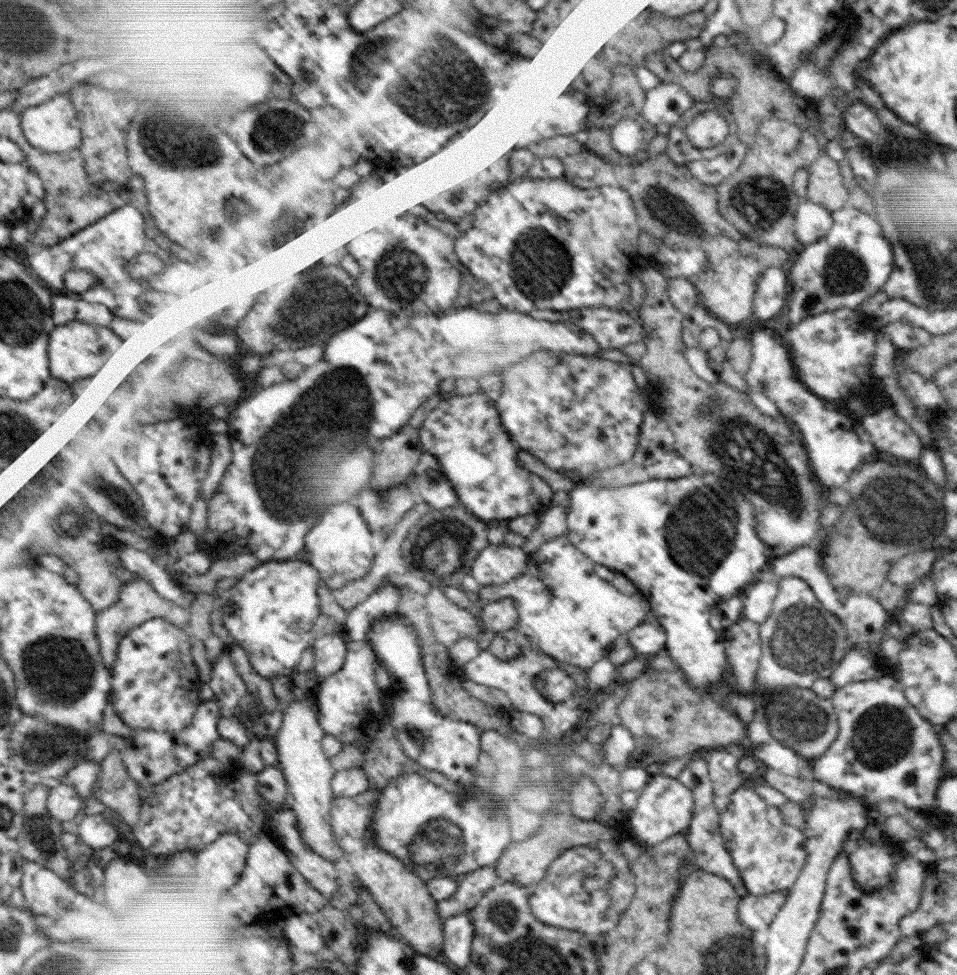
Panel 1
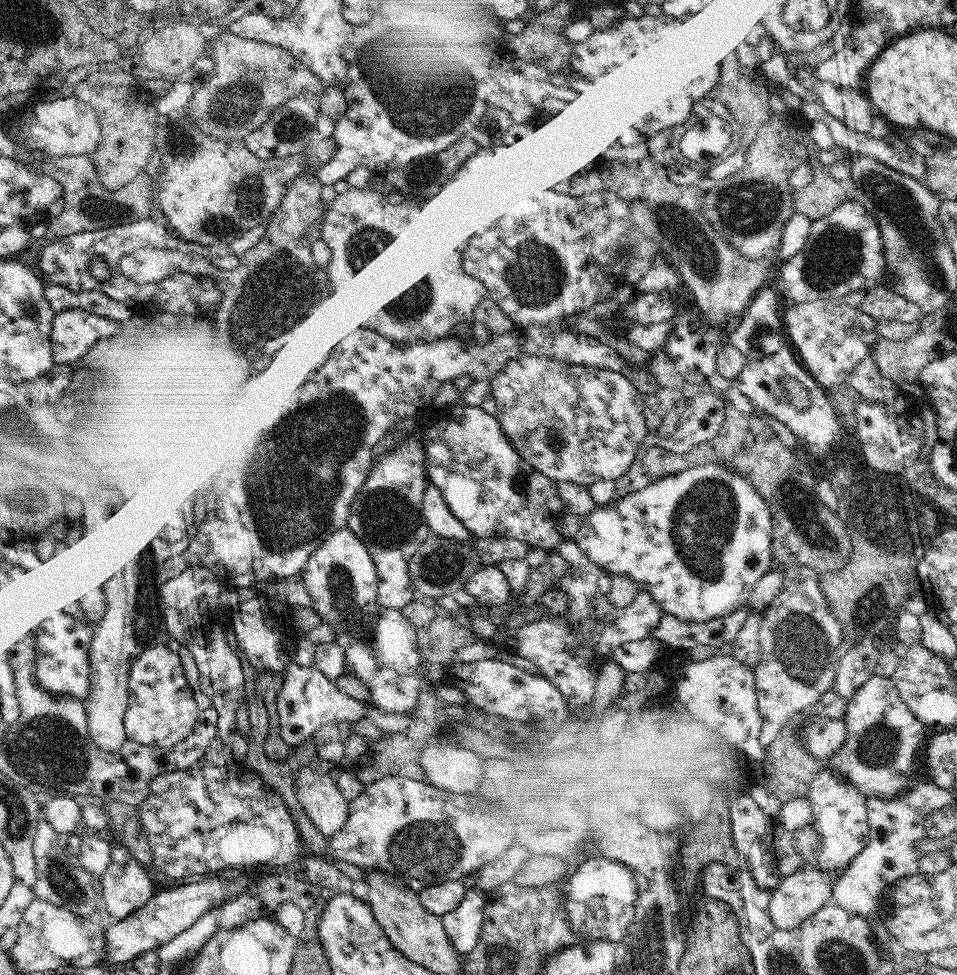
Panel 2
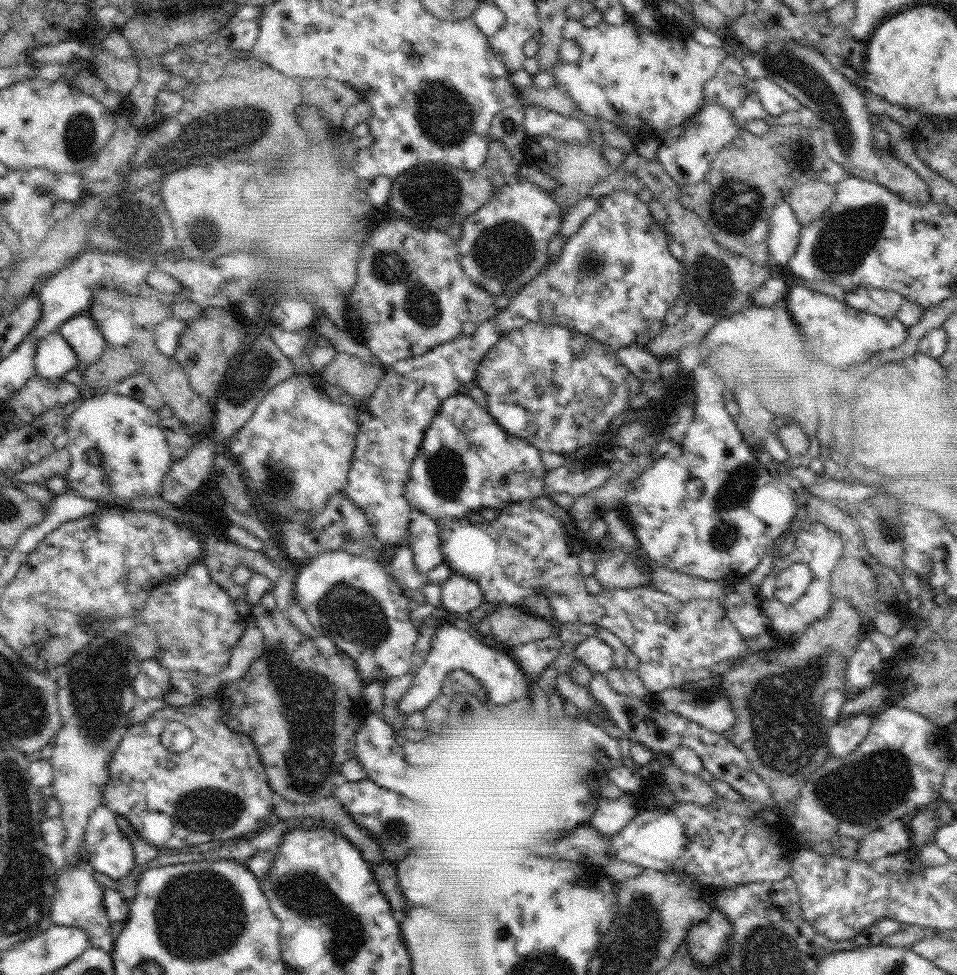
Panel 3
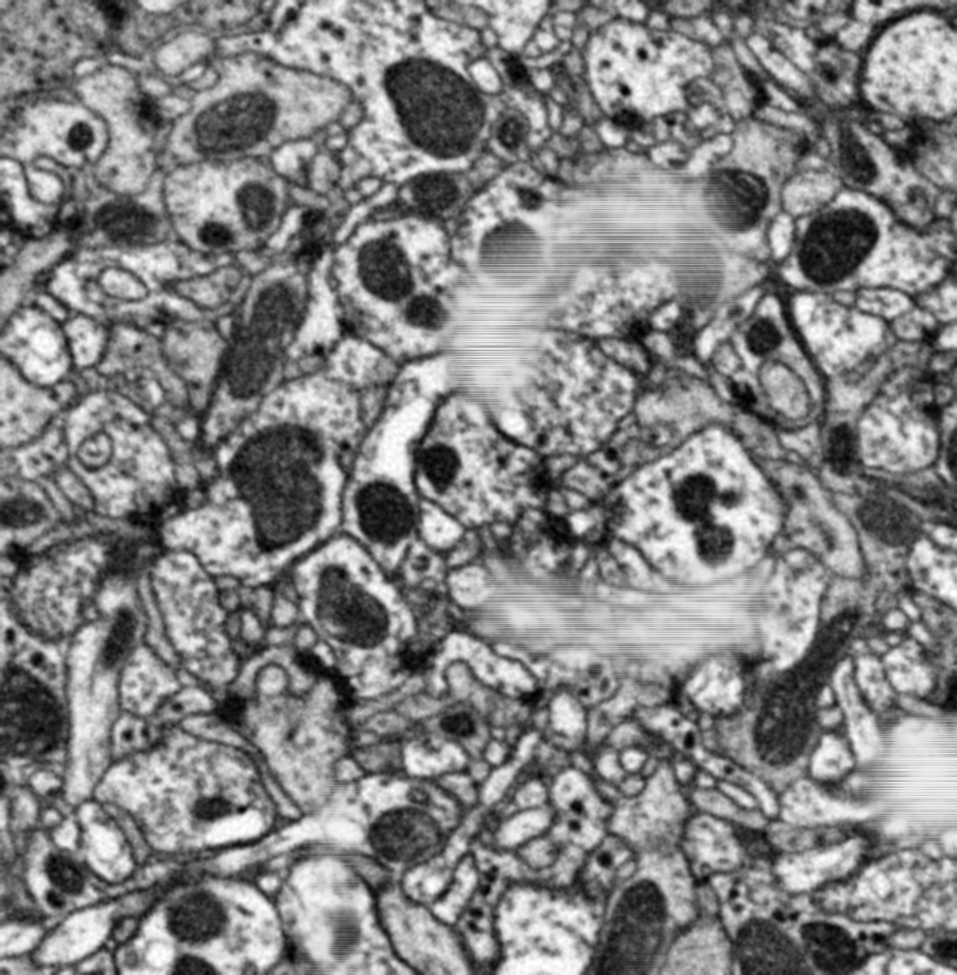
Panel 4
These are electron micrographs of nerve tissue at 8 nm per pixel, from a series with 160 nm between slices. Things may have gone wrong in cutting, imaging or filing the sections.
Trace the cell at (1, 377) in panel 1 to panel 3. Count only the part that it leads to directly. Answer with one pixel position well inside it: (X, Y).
(55, 358)

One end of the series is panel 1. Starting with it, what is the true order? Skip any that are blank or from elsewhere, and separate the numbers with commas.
1, 2, 4, 3

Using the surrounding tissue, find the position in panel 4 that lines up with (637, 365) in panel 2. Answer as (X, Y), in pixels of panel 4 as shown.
(622, 347)

